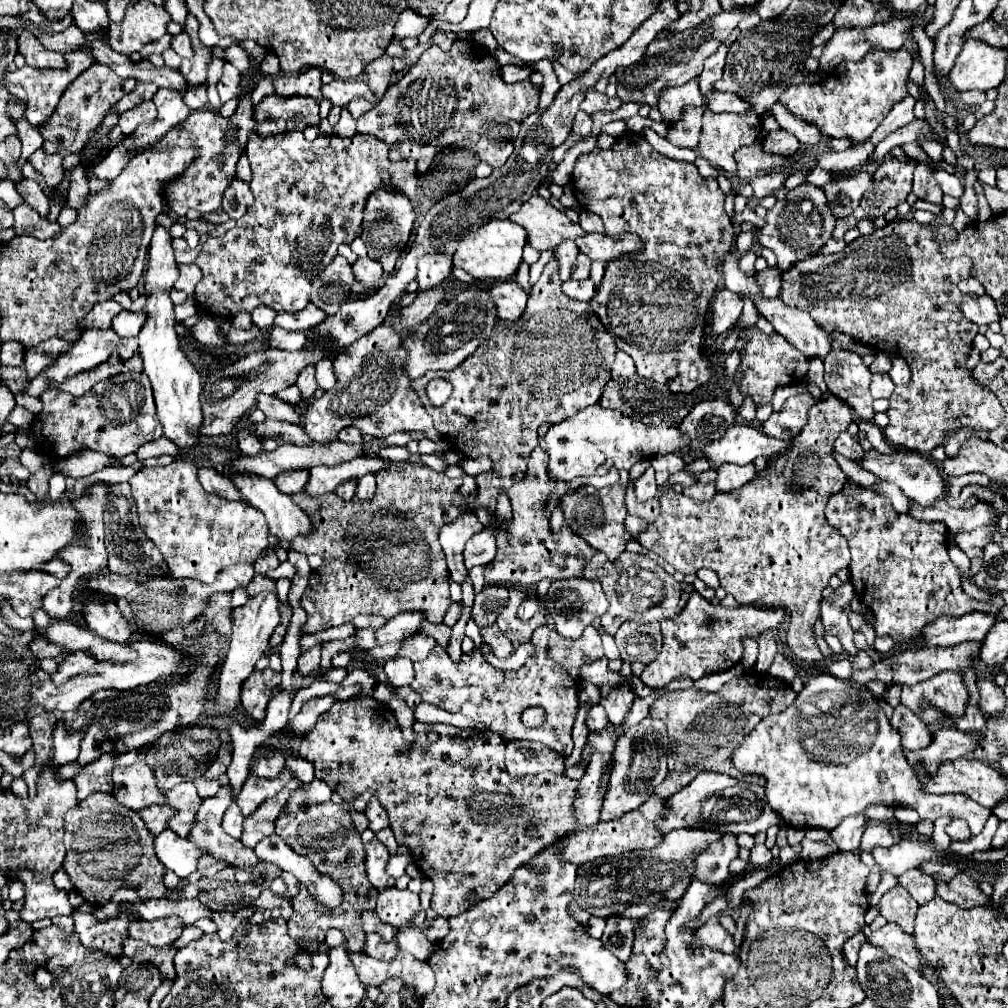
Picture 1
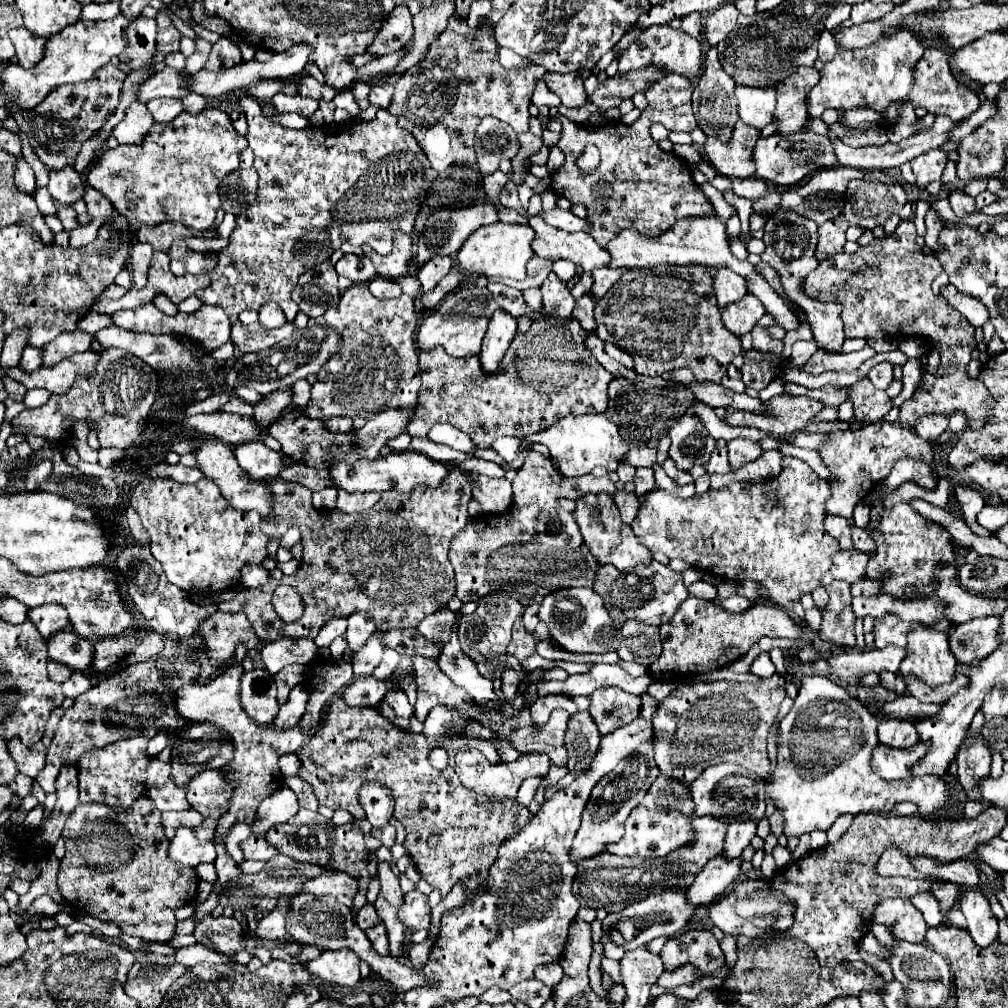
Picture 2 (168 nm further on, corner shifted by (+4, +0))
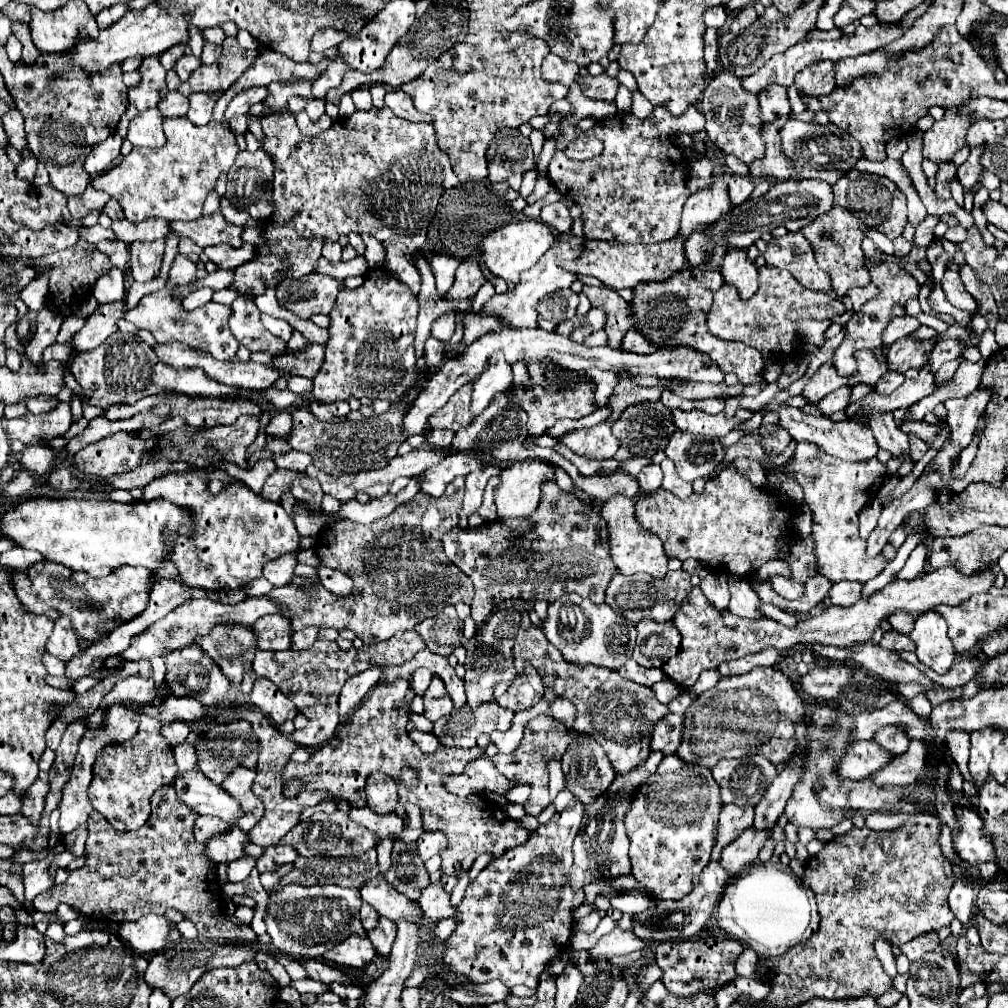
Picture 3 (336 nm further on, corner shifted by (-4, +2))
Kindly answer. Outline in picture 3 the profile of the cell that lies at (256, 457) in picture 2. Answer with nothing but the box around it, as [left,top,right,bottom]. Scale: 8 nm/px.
[274,450,312,472]

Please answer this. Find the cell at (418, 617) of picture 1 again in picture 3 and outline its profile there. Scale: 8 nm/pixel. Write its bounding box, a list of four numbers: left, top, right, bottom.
[338,666,382,716]

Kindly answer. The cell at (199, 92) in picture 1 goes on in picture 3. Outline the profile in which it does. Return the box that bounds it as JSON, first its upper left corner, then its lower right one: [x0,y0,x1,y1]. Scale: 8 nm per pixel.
[188,94,214,124]

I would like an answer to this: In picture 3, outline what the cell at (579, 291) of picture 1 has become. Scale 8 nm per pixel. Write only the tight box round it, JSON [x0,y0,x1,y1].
[538,288,578,324]

